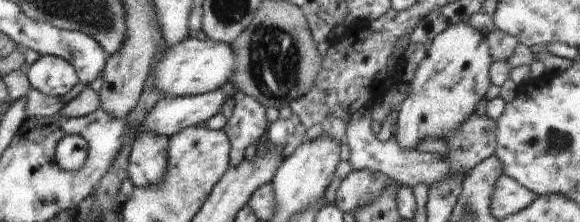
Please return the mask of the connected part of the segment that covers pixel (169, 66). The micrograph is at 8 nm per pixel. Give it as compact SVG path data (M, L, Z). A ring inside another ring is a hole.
M189 36L171 49L164 49L162 58L153 71L153 79L155 85L167 96L201 95L219 89L230 80L235 69L235 60L234 51L228 43Z

